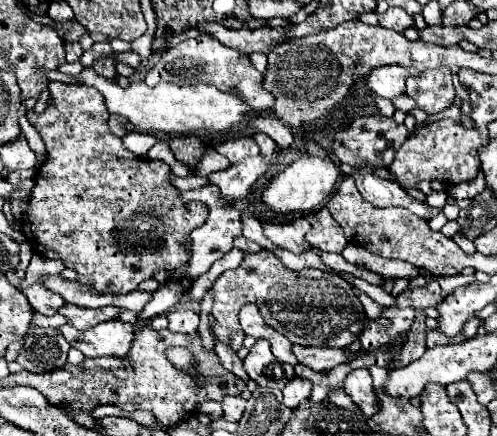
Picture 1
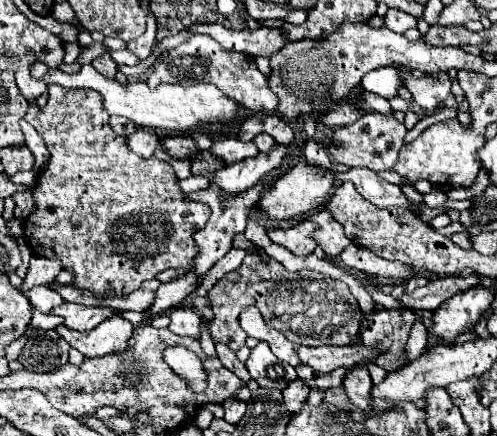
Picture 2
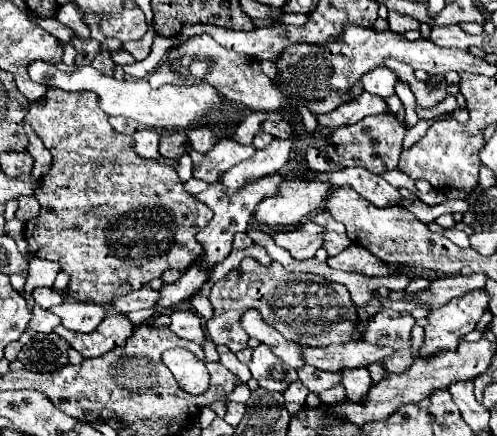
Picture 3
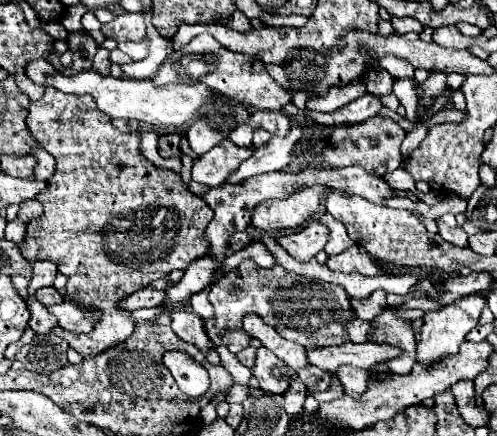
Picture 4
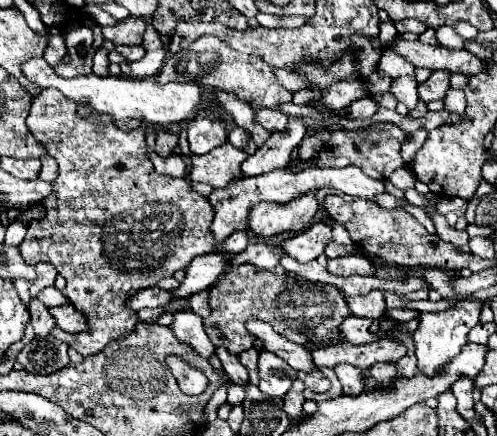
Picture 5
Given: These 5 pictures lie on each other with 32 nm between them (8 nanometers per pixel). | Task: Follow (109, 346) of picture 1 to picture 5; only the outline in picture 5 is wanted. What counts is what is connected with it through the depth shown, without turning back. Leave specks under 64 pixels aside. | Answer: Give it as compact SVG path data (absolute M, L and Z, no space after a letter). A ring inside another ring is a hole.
M42 90L42 94L32 100L26 124L46 146L50 156L56 158L60 174L52 182L54 194L44 202L46 216L28 224L26 238L18 248L26 264L36 266L38 262L50 262L56 272L66 278L64 294L70 304L86 316L88 328L80 334L66 334L60 328L52 328L50 334L64 340L82 356L92 356L98 354L108 342L134 330L138 314L130 310L126 302L138 290L156 286L162 278L172 276L176 270L188 268L196 256L212 252L214 244L212 236L208 236L208 228L214 218L214 208L208 204L208 198L192 190L186 180L156 174L146 152L142 128L122 132L116 128L112 116L82 120L74 110L74 102L60 90Z

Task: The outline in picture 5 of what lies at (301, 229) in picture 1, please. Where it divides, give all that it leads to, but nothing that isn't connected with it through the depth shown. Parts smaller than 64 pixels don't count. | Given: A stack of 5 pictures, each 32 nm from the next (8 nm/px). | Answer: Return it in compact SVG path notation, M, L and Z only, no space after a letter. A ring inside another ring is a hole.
M318 222L308 230L288 238L284 250L298 262L310 262L316 260L320 254L324 254L324 248L330 242L332 242L332 230L328 230L328 224Z

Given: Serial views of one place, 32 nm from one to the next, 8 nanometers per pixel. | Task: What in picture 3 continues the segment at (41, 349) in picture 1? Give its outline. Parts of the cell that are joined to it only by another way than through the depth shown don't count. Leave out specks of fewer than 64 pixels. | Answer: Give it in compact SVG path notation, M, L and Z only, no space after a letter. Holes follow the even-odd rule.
M54 332L34 334L32 340L22 346L18 360L32 372L54 372L68 364L68 344Z

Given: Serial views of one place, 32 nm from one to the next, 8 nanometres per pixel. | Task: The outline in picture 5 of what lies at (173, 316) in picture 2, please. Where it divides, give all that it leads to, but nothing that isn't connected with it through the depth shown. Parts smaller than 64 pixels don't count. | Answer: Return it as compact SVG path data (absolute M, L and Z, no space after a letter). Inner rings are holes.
M176 312L174 322L172 322L170 328L176 334L178 342L188 344L204 360L210 360L214 356L216 346L206 336L204 326L202 326L202 318L198 314L194 314L194 312Z

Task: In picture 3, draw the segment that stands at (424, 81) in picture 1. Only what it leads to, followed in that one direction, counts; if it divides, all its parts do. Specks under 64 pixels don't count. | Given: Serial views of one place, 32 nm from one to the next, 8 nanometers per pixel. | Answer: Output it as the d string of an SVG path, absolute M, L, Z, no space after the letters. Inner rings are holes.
M412 80L410 88L418 100L418 106L436 106L438 102L442 102L446 98L446 88L448 84L442 82L436 90L432 90L428 86L428 82L420 82L420 80Z

